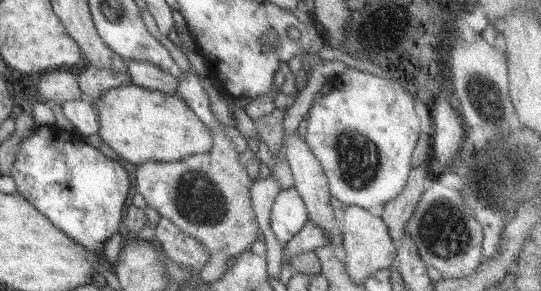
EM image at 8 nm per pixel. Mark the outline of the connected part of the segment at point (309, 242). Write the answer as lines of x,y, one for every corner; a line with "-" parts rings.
307,221
307,224
283,247
284,264
292,264
293,255
305,253
329,245
329,235
325,229

